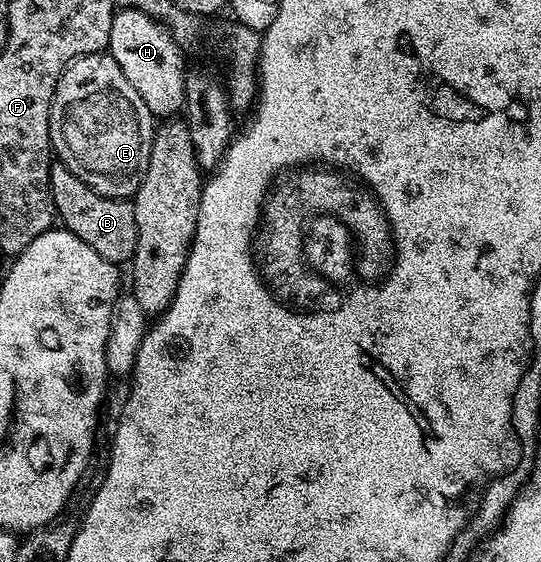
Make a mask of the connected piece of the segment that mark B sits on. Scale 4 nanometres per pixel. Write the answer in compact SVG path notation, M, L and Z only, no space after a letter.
M60 163L52 164L50 193L55 212L64 228L80 237L81 241L93 249L93 253L116 265L126 264L132 259L137 249L137 217L135 204L131 199L101 197Z

